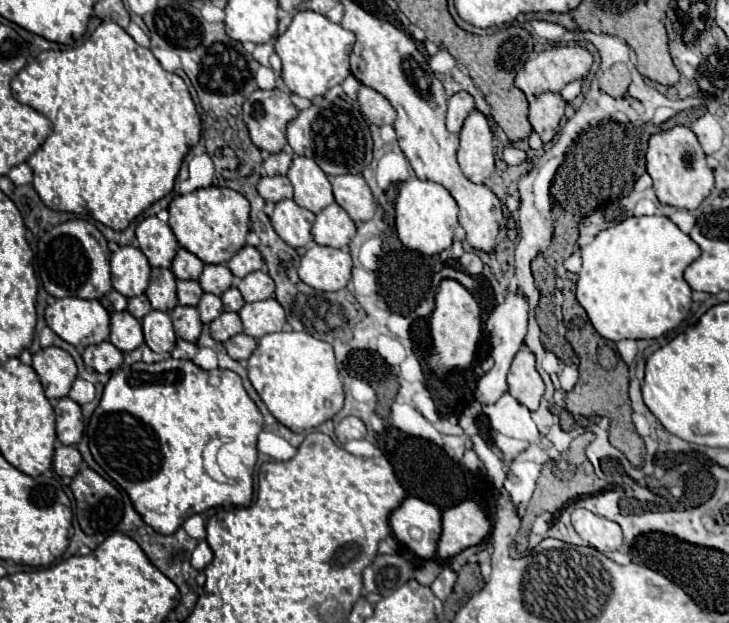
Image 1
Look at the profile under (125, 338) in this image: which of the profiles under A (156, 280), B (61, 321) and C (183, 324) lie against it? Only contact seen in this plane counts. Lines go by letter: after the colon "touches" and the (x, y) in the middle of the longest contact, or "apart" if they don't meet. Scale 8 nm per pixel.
A: apart
B: touches (109, 326)
C: apart

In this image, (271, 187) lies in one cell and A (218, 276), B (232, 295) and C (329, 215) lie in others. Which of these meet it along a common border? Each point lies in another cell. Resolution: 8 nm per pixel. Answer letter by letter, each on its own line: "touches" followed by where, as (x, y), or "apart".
A: apart
B: apart
C: apart

